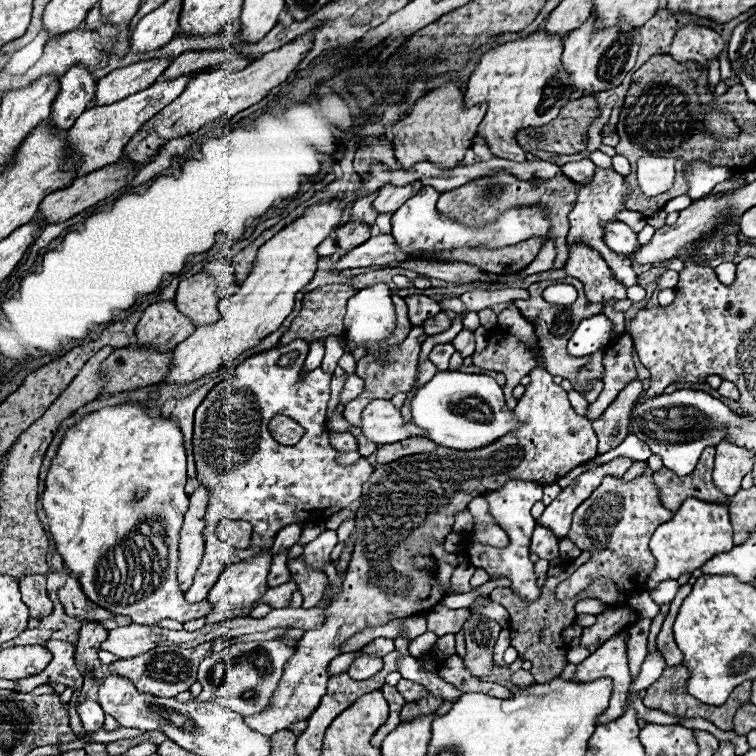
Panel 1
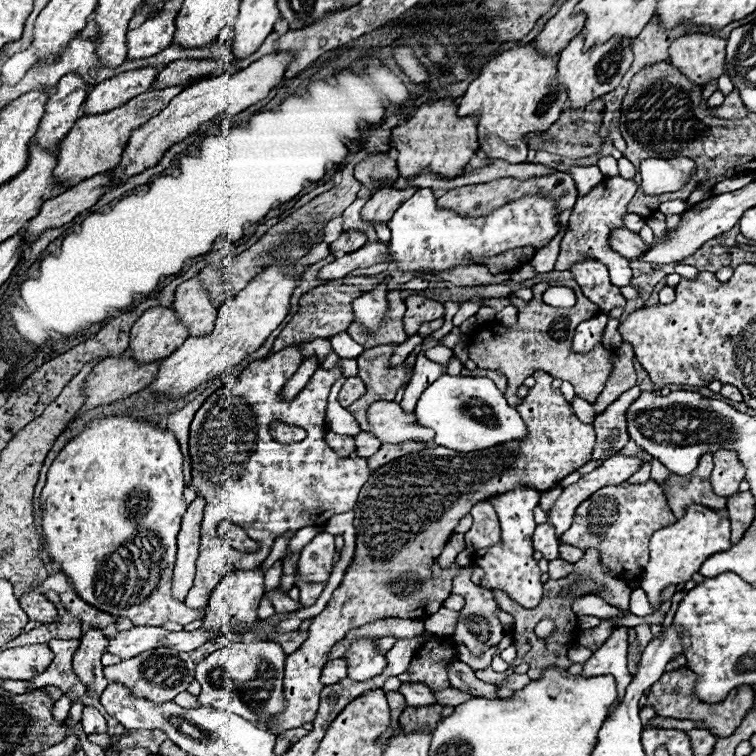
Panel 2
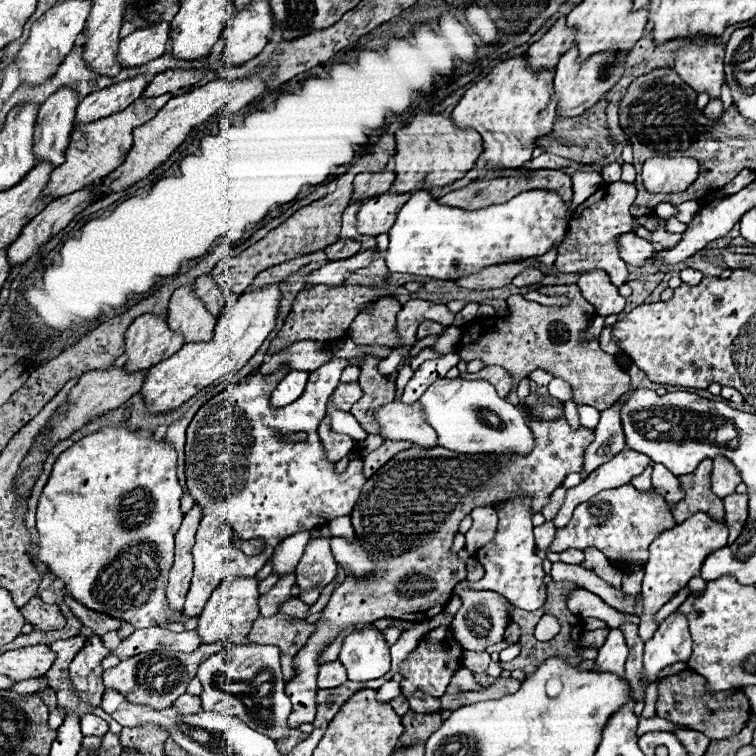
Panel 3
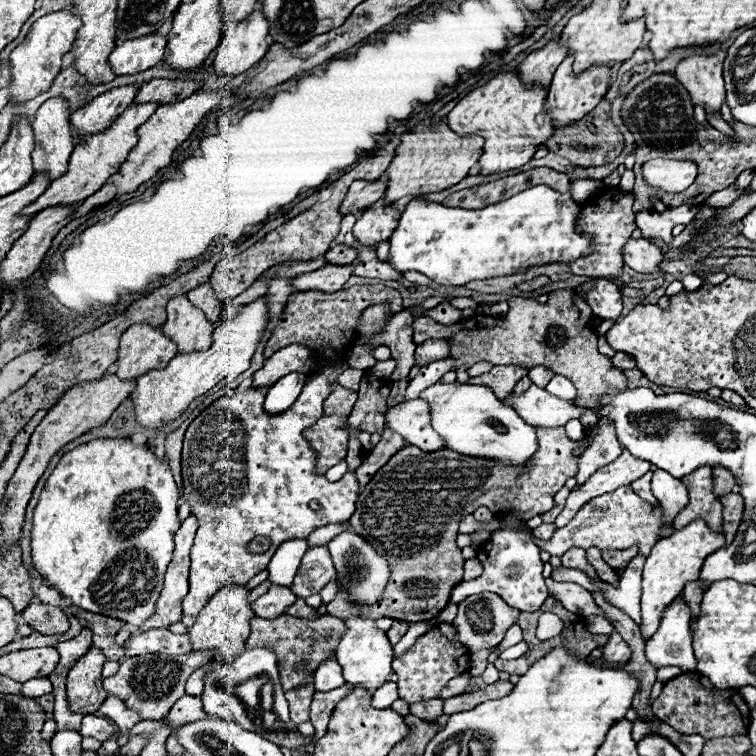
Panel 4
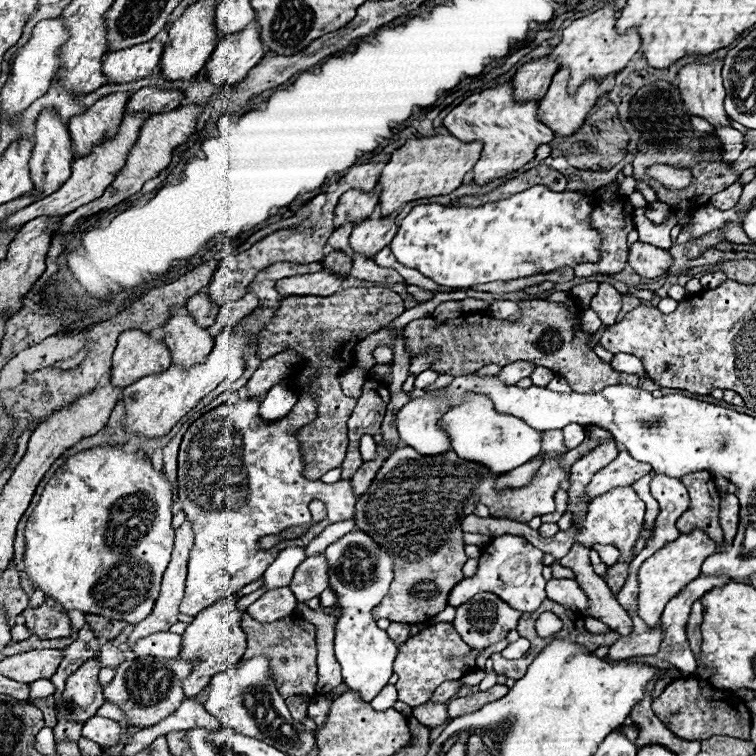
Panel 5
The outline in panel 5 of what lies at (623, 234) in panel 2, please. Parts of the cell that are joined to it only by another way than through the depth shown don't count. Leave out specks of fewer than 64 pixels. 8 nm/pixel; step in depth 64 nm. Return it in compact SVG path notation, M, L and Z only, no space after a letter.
M636 242L628 250L628 264L642 278L658 278L670 270L670 266L674 264L674 258L670 256L668 250Z

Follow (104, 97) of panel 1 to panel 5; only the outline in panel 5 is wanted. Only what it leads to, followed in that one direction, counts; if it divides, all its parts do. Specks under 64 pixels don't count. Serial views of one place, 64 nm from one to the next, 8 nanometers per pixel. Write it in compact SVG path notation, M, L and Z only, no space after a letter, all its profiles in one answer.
M112 94L98 100L90 110L70 122L70 142L76 158L82 158L94 150L94 146L114 138L122 124L124 106L128 94Z

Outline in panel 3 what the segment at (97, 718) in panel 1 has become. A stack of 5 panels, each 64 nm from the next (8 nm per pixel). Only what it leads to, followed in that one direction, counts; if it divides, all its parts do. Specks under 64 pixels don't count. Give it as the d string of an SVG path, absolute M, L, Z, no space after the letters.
M94 714L82 716L80 726L82 726L82 734L84 736L100 736L102 738L108 732L108 722L102 720L102 718L98 718L98 716L94 716Z

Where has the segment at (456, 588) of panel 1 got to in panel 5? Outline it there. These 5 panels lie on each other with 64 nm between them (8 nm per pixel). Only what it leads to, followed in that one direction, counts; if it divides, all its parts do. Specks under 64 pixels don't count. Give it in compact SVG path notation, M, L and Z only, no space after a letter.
M478 594L478 596L470 598L466 604L456 608L456 618L452 624L470 648L486 648L486 646L492 646L492 644L504 640L510 630L516 630L520 614L522 612L510 608L506 602L498 600L498 596L494 596L494 594Z

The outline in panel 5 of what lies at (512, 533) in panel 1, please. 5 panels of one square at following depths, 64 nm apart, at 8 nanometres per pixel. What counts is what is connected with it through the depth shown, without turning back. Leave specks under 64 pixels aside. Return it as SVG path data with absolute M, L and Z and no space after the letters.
M506 534L506 536L492 538L492 542L482 550L476 574L472 578L464 578L452 589L448 604L458 608L460 604L464 604L466 600L470 600L480 592L492 592L512 608L518 608L522 612L534 612L546 598L546 590L544 590L546 580L542 578L542 568L544 568L542 558L544 554L520 536Z

